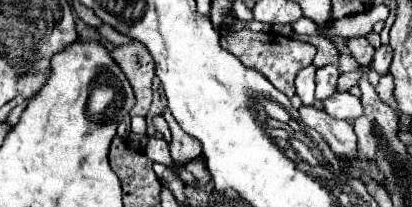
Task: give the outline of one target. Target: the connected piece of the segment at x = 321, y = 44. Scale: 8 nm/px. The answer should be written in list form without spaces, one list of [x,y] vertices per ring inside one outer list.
[[[293,34],[291,36],[293,40],[305,40],[305,42],[311,42],[315,48],[317,48],[317,54],[315,54],[315,60],[313,64],[315,66],[325,66],[325,64],[335,64],[339,66],[339,50],[331,44],[331,40],[327,38],[317,38],[317,36],[299,36],[299,34]]]

